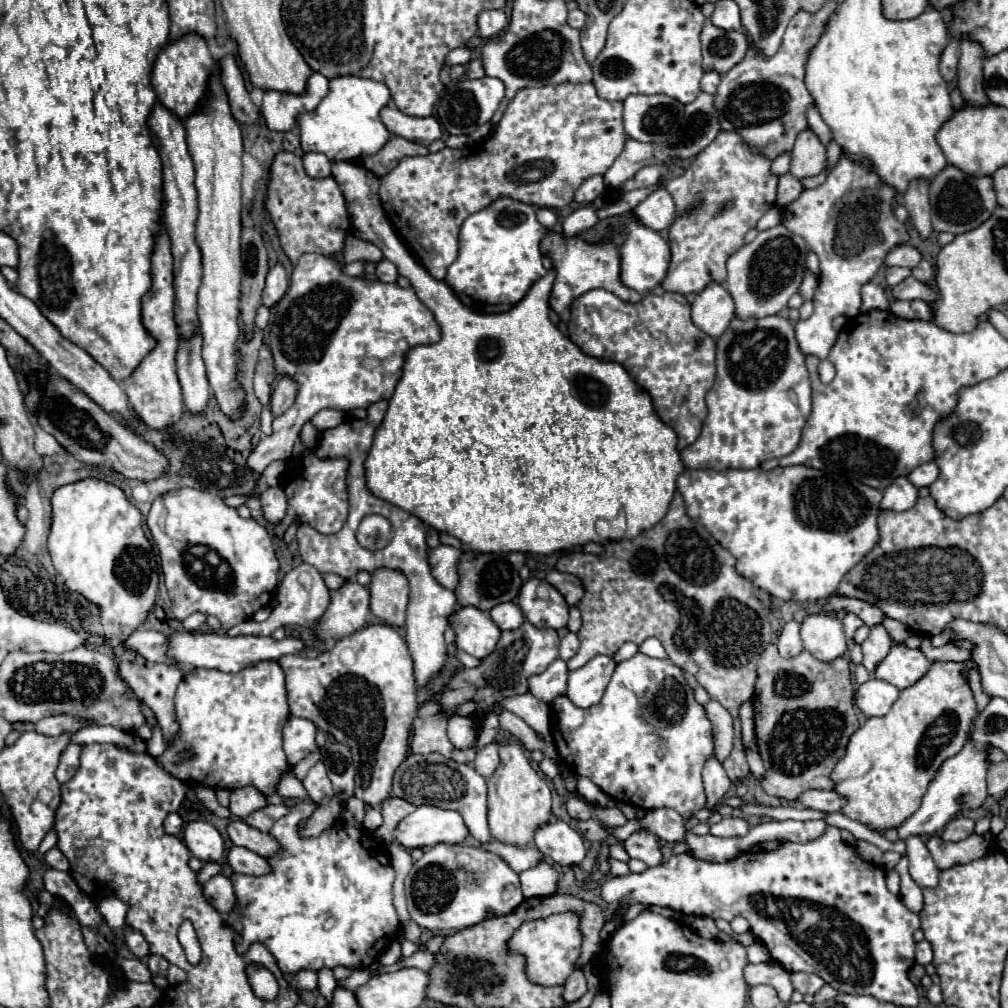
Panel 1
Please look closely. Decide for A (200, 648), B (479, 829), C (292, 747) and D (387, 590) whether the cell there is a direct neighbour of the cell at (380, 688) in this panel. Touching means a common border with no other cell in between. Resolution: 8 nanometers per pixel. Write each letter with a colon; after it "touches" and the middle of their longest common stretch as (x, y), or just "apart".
A: touches (289, 655)
B: touches (395, 772)
C: touches (306, 719)
D: touches (391, 626)

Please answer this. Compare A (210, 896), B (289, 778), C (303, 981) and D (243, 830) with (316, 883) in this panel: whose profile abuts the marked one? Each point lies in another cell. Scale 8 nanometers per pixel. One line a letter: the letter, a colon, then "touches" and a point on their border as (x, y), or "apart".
A: touches (233, 896)
B: touches (299, 800)
C: touches (305, 969)
D: touches (276, 842)

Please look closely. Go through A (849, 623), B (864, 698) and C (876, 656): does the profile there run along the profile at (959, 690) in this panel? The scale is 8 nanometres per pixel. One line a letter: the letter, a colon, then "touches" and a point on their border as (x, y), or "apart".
A: apart
B: touches (888, 711)
C: apart

